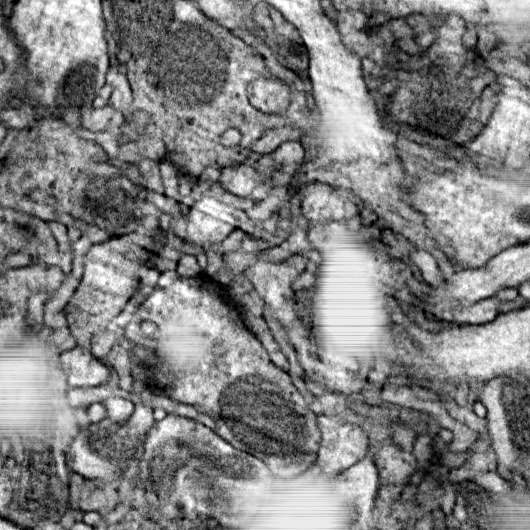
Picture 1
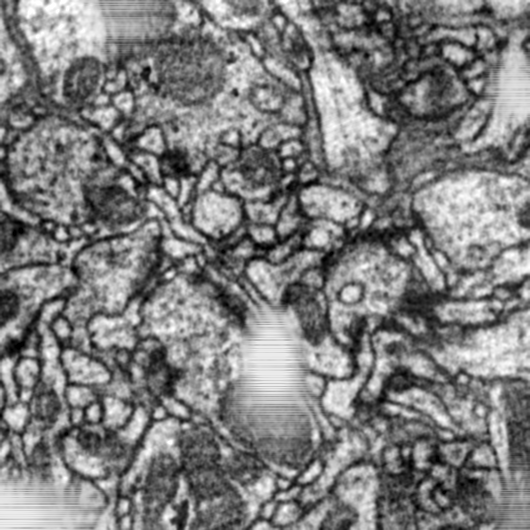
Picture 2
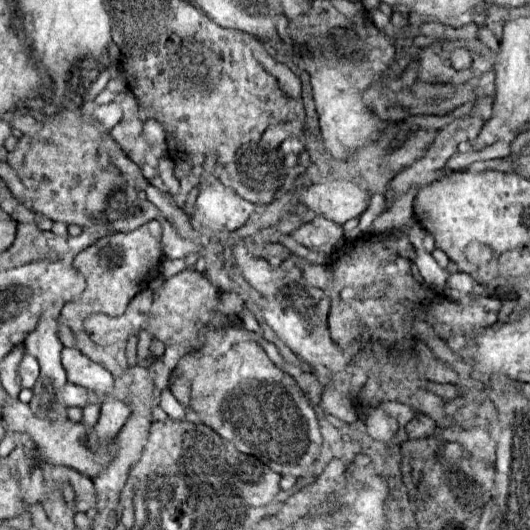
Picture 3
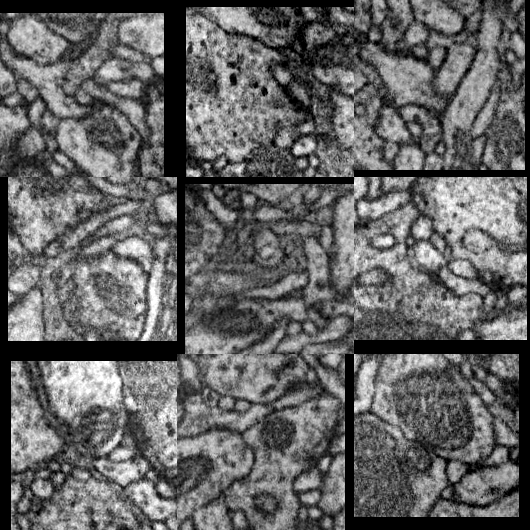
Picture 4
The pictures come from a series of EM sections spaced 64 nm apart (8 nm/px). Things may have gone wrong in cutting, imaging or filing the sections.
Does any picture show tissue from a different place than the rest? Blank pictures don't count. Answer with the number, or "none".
none

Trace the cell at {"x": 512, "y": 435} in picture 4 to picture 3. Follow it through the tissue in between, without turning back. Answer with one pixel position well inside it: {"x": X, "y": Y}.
{"x": 333, "y": 438}

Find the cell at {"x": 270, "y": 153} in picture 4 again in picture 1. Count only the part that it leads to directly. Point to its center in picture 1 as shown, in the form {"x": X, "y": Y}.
{"x": 250, "y": 180}

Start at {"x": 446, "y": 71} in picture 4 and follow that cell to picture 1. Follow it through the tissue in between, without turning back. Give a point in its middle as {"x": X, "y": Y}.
{"x": 118, "y": 410}

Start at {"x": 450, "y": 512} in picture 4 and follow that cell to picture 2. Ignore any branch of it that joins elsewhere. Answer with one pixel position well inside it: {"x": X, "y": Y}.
{"x": 350, "y": 511}

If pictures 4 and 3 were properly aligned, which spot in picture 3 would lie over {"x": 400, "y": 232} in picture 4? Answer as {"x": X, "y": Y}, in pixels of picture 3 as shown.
{"x": 403, "y": 246}

